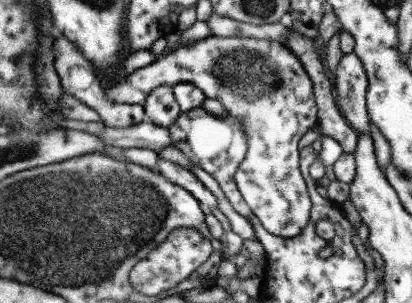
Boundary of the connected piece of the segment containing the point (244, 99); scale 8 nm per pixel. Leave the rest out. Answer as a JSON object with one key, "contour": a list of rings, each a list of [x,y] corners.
{"contour":[[[206,36],[198,41],[188,41],[172,49],[164,57],[135,69],[132,73],[125,75],[119,83],[116,82],[104,90],[104,94],[112,102],[142,104],[150,90],[158,87],[158,84],[194,85],[208,99],[217,99],[230,117],[240,119],[247,148],[245,156],[233,175],[237,190],[267,233],[285,239],[300,235],[310,219],[311,201],[299,171],[297,143],[310,127],[317,125],[317,107],[310,78],[290,49],[276,41],[264,39]]]}

